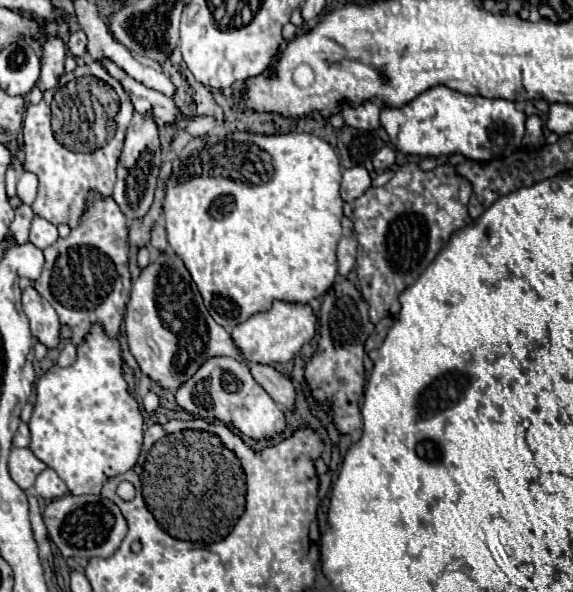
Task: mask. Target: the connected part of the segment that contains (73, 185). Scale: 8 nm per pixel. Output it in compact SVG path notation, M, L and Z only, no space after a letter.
M93 61L85 66L78 66L74 71L64 73L58 87L61 88L69 81L83 76L94 76L111 85L117 91L120 100L120 109L115 117L118 128L113 139L103 149L97 149L95 153L71 153L69 149L63 149L63 145L59 145L55 141L55 137L51 133L51 109L49 109L53 100L53 91L45 91L41 103L29 105L27 113L25 113L25 121L23 121L23 151L25 151L23 169L29 173L35 173L39 179L39 193L37 193L37 199L33 201L31 207L33 207L37 217L43 217L53 225L65 223L71 229L75 229L75 225L79 225L81 215L87 209L87 201L89 201L91 191L97 191L101 197L109 197L113 193L115 169L117 169L119 153L123 149L121 145L125 141L125 133L127 133L129 121L133 117L131 99L123 91L121 83L111 77L98 61Z

